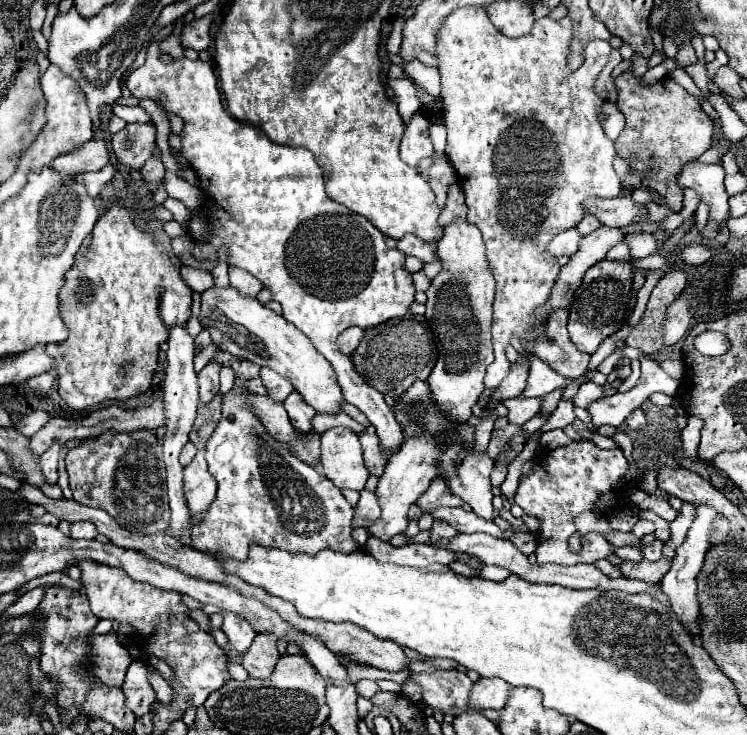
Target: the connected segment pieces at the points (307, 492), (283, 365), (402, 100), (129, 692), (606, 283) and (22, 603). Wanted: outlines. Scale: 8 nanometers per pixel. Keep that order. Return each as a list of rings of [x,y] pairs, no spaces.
[[[238,376],[234,378],[232,390],[224,394],[222,420],[206,444],[206,462],[208,462],[210,474],[218,482],[218,496],[212,502],[212,506],[204,512],[204,520],[192,528],[192,546],[196,550],[208,552],[208,554],[222,550],[224,554],[242,560],[248,556],[250,542],[258,542],[260,546],[278,546],[290,552],[306,552],[306,554],[316,554],[322,548],[332,548],[338,552],[358,552],[360,550],[382,562],[394,562],[394,564],[404,564],[404,566],[428,566],[434,562],[450,564],[454,560],[464,560],[470,568],[476,568],[480,564],[476,558],[468,558],[462,554],[454,554],[450,550],[434,548],[430,544],[408,544],[408,546],[396,548],[374,537],[368,538],[364,546],[356,544],[352,538],[354,510],[348,504],[348,500],[342,496],[340,488],[336,488],[326,476],[316,472],[312,466],[298,460],[286,444],[280,444],[274,438],[270,438],[260,418],[256,418],[250,410],[252,398],[254,394],[246,388],[246,382]]]
[[[212,286],[202,292],[202,308],[200,308],[200,324],[212,336],[212,342],[238,358],[246,358],[258,366],[268,366],[282,376],[290,378],[294,388],[302,394],[302,398],[316,410],[316,412],[338,412],[342,392],[336,384],[336,376],[332,366],[320,356],[312,342],[296,330],[290,322],[282,316],[274,314],[270,308],[260,304],[252,296],[240,294],[232,286]]]
[[[408,78],[389,79],[388,86],[394,90],[398,113],[404,122],[408,122],[412,112],[421,108],[414,83]]]
[[[134,660],[126,672],[122,690],[126,696],[126,706],[136,714],[144,716],[150,712],[152,702],[156,700],[156,692],[152,690],[152,684],[148,678],[156,672],[154,666],[150,666],[144,660]]]
[[[600,260],[586,274],[580,288],[574,292],[576,298],[570,306],[568,332],[576,348],[584,354],[594,354],[604,338],[618,332],[628,322],[632,306],[632,274],[634,268],[622,260]]]
[[[34,588],[32,592],[22,594],[20,600],[16,600],[16,602],[8,608],[8,618],[14,618],[14,616],[22,616],[22,614],[32,612],[32,610],[40,604],[42,594],[44,594],[44,590],[40,590],[40,588]]]

